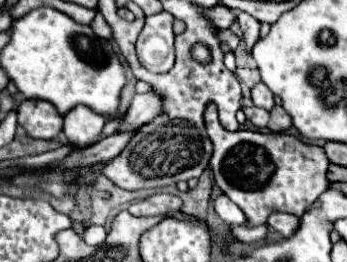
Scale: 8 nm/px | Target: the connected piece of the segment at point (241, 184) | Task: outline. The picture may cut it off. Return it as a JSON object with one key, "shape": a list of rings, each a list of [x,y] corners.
{"shape":[[[214,105],[206,107],[206,131],[214,143],[210,169],[216,185],[228,195],[248,217],[248,227],[266,223],[272,213],[290,213],[300,217],[330,183],[326,179],[328,161],[322,147],[304,143],[294,135],[258,133],[258,131],[226,131],[218,121]]]}

